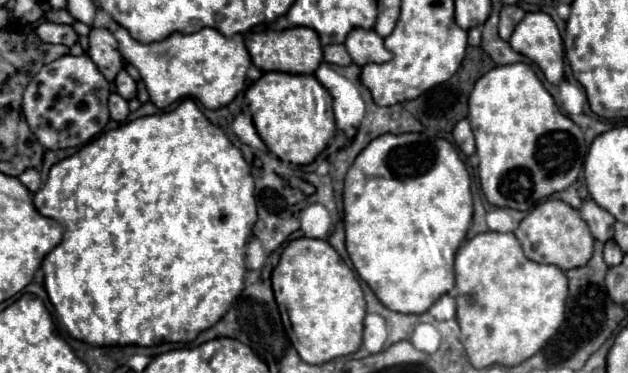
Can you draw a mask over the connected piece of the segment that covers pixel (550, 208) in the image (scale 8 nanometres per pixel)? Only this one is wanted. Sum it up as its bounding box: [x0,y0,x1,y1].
[516,200,594,270]

